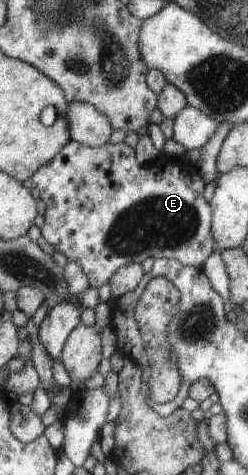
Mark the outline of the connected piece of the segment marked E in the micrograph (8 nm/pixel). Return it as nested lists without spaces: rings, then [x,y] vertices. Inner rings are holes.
[[[77,141],[67,143],[58,155],[52,160],[41,165],[31,176],[33,187],[39,190],[40,198],[45,202],[45,213],[43,214],[44,222],[41,224],[41,234],[53,248],[61,254],[65,254],[68,262],[75,262],[81,266],[91,288],[101,288],[103,284],[110,282],[110,278],[121,269],[122,266],[130,265],[131,263],[141,264],[146,258],[167,259],[183,263],[183,266],[192,266],[201,268],[203,262],[209,258],[213,252],[213,237],[209,228],[211,226],[211,209],[209,202],[203,196],[203,180],[202,176],[197,176],[197,172],[191,166],[181,166],[179,159],[165,160],[163,156],[157,158],[155,162],[149,164],[141,164],[135,156],[135,149],[123,143],[107,143],[99,147],[88,147],[80,145]]]

